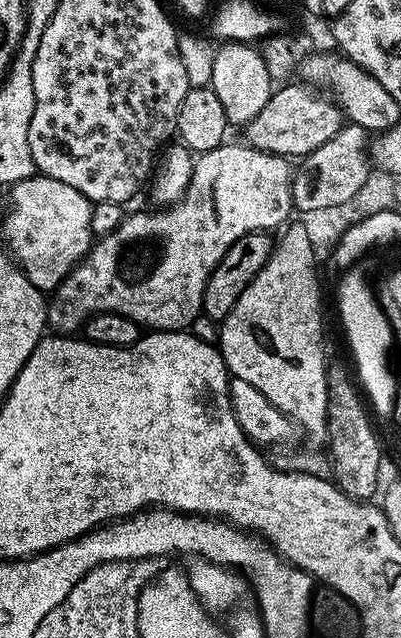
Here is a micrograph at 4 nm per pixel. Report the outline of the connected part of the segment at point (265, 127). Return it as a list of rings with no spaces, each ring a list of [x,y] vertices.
[[[290,81],[279,86],[271,94],[268,105],[264,105],[264,109],[260,109],[260,113],[256,113],[252,121],[244,124],[245,142],[264,153],[304,157],[320,149],[320,145],[324,145],[332,137],[336,137],[336,133],[342,130],[343,126],[342,109],[329,94],[301,81]]]

